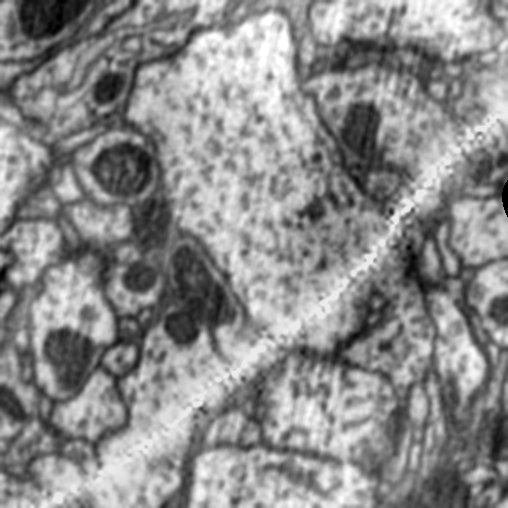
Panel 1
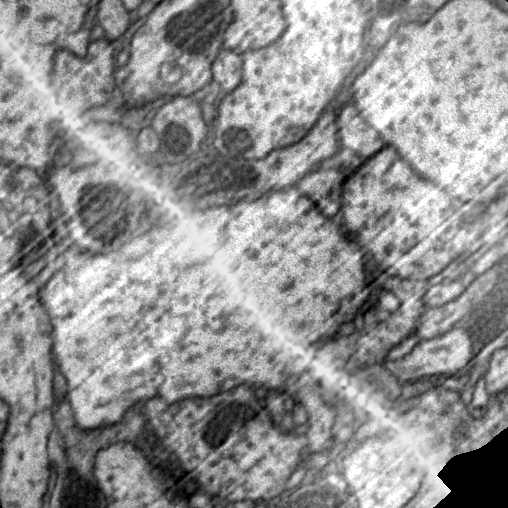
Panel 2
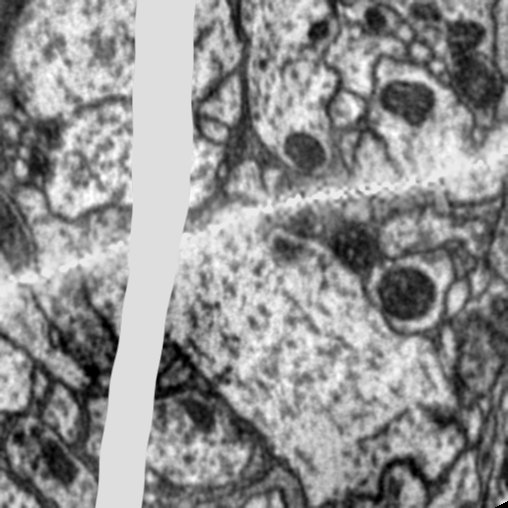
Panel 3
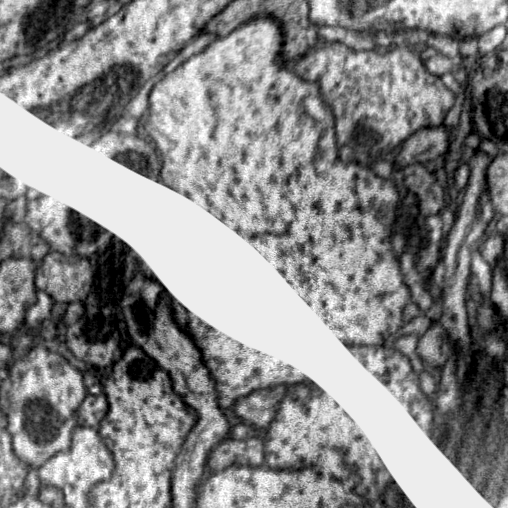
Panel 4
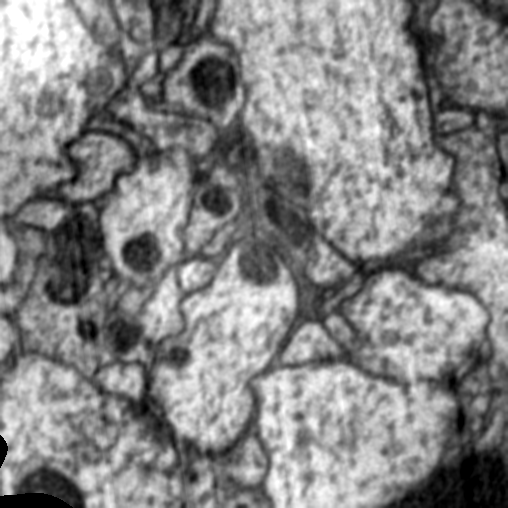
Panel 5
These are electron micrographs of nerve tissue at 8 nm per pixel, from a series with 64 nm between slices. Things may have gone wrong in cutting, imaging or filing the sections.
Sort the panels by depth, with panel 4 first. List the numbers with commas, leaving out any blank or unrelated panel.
4, 2, 1, 3, 5

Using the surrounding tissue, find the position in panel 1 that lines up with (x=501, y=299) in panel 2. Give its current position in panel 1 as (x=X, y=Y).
(x=456, y=435)

